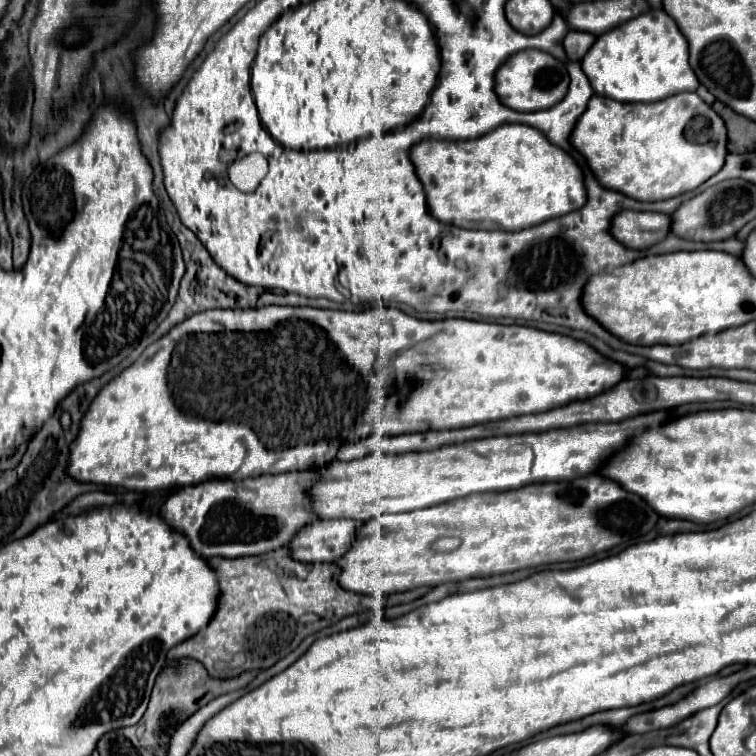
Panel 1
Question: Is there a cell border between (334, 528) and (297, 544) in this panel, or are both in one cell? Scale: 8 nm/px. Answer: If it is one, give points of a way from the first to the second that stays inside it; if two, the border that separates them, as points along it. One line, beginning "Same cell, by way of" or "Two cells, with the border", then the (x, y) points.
Same cell, by way of (315, 536)

